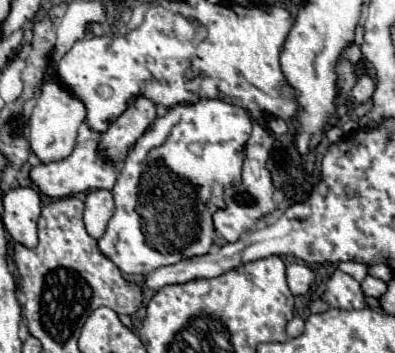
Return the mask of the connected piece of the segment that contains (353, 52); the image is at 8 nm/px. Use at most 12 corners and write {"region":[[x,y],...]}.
{"region":[[356,43],[348,45],[344,57],[350,63],[360,67],[364,55]]}

